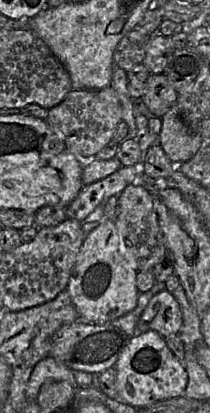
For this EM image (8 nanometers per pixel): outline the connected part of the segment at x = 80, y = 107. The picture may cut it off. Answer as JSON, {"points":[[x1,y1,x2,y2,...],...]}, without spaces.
{"points":[[110,88,72,90,59,105,46,109,43,122,66,150,79,157,95,157,110,142,110,136,119,124,119,98]]}

